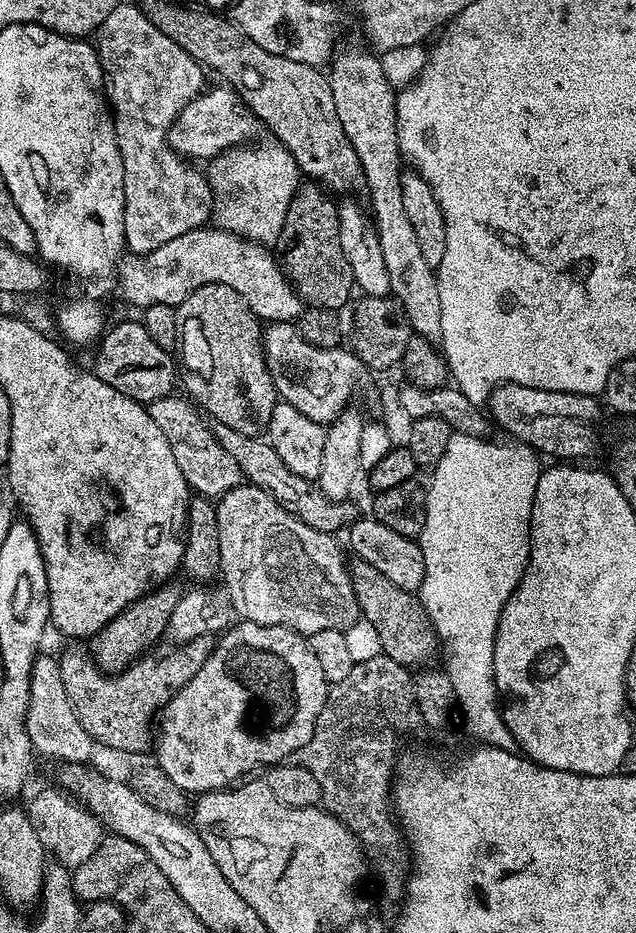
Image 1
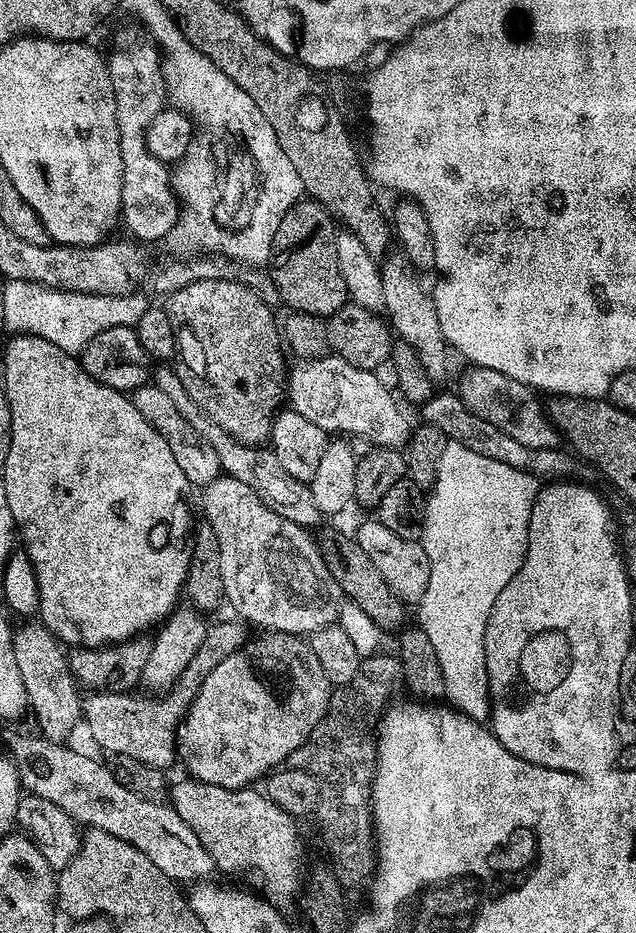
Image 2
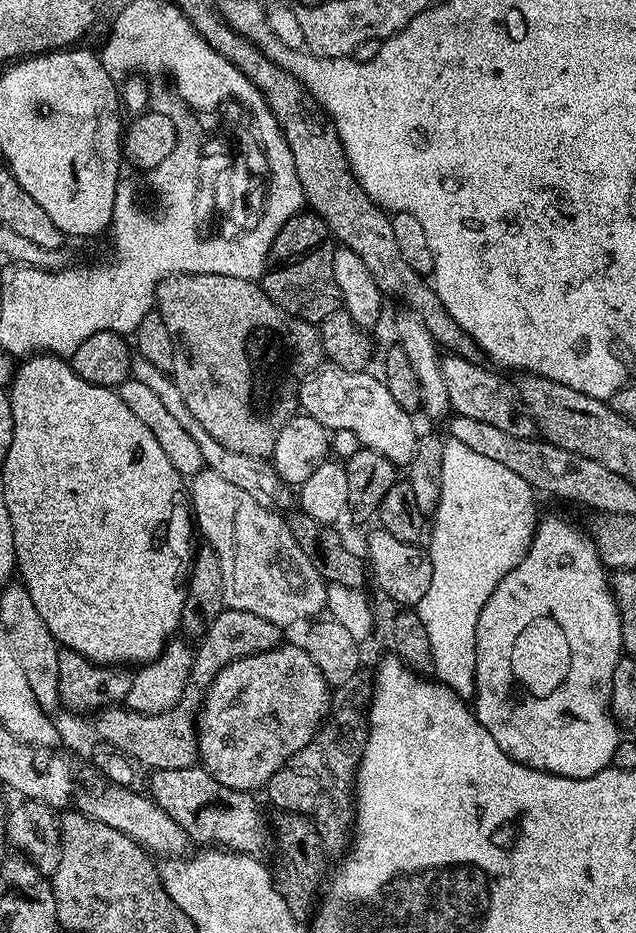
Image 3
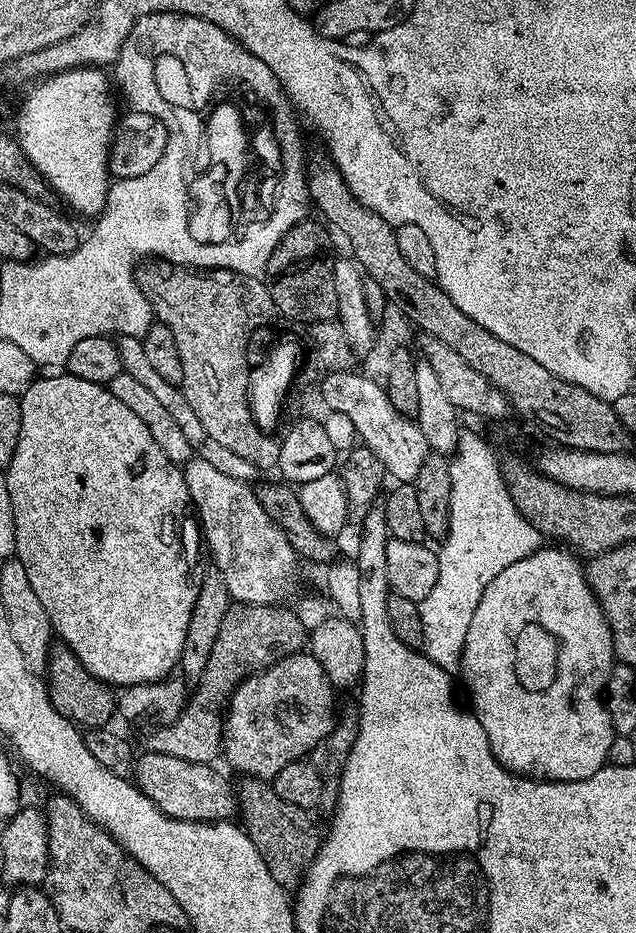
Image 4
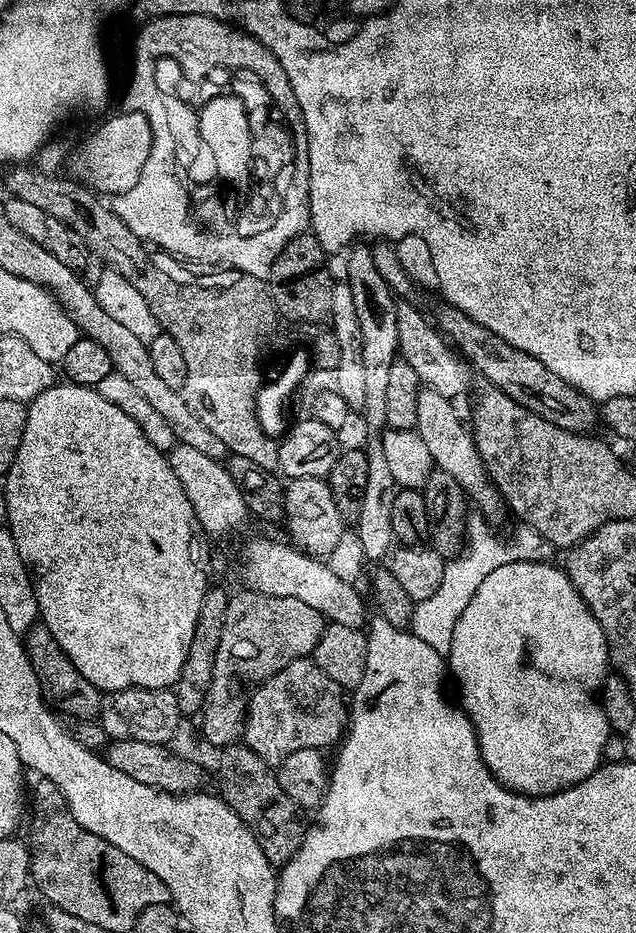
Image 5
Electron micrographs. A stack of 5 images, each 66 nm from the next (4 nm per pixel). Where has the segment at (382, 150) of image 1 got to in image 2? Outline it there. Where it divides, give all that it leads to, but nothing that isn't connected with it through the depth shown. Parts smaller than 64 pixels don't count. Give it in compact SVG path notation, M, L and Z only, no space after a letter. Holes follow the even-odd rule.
M392 250L383 257L380 273L382 295L386 298L384 312L393 333L416 351L426 374L434 378L446 375L450 349L442 334L442 326L438 322L438 310L432 301L431 291L427 287L424 289L423 282L419 280L421 277L418 275L418 269L408 260L405 252Z

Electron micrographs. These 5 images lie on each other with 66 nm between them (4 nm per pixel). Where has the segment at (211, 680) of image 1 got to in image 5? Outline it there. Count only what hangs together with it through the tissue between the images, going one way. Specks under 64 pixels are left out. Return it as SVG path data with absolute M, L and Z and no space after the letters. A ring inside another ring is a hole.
M301 658L290 662L253 692L256 693L249 698L248 708L246 707L242 725L242 740L268 765L279 766L290 754L294 754L294 750L306 750L307 748L328 750L332 743L335 745L345 735L350 719L350 708L346 703L345 689L340 688L338 682L334 682L334 678L322 674L316 661L311 658Z

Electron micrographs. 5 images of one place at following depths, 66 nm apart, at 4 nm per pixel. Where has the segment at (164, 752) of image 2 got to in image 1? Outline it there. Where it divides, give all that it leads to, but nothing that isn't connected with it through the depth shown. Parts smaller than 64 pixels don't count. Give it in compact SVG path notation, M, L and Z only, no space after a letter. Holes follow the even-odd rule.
M211 635L199 636L172 647L176 648L161 656L141 655L115 674L109 674L80 648L68 648L59 653L62 682L70 697L70 706L74 706L78 722L82 722L82 730L86 730L97 745L105 744L116 752L144 752L153 747L154 721L163 713L170 698L202 668L202 662L212 653L214 640Z

